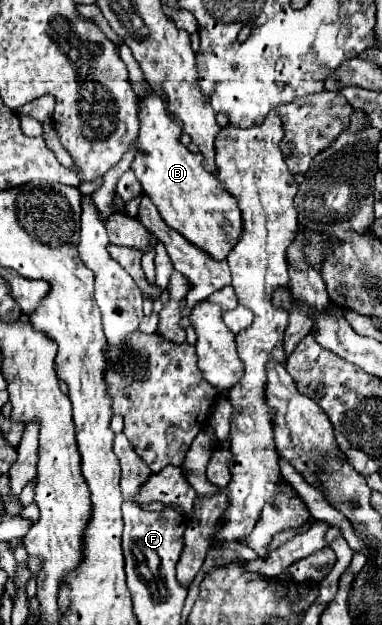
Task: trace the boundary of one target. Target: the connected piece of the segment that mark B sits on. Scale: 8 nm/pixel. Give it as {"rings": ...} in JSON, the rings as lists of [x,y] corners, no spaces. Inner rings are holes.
{"rings":[[[150,96],[150,100],[138,104],[138,108],[140,134],[132,170],[136,172],[144,194],[154,202],[162,220],[170,228],[178,230],[190,244],[204,250],[214,260],[226,260],[242,236],[242,216],[234,196],[222,188],[216,174],[204,170],[202,154],[192,154],[178,142],[182,128],[178,128],[178,120],[170,118],[166,112],[162,96]]]}

